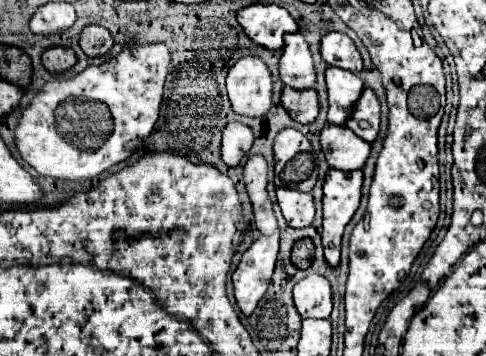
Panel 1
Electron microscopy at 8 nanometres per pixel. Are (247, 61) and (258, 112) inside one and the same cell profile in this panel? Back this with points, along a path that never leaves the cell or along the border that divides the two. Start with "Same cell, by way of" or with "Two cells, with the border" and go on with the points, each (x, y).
Same cell, by way of (253, 97)

